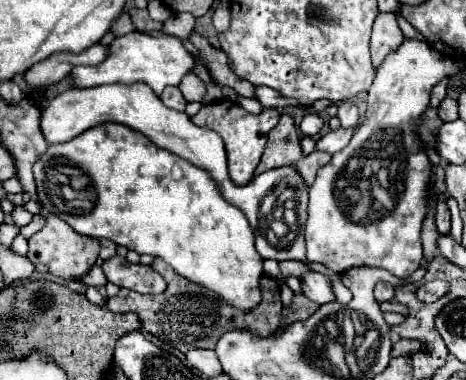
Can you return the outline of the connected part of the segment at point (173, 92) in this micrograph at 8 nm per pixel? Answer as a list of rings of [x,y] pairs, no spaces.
[[[168,86],[162,94],[160,94],[160,100],[168,106],[168,108],[174,108],[174,110],[184,110],[184,106],[186,106],[186,100],[184,100],[184,96],[180,94],[180,90],[178,88],[174,88],[174,86]]]

